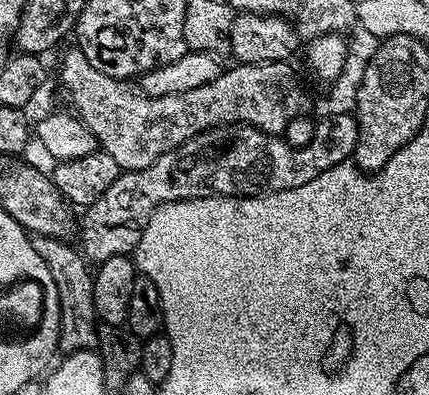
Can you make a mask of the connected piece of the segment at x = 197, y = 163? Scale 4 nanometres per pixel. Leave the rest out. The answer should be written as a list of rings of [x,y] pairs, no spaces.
[[[352,113],[321,120],[316,126],[314,139],[310,139],[304,149],[290,147],[283,136],[264,133],[252,125],[218,125],[215,129],[207,129],[205,133],[196,133],[186,143],[154,159],[150,167],[121,172],[120,177],[110,183],[109,189],[83,210],[84,218],[78,221],[79,248],[92,263],[135,254],[142,239],[142,231],[146,231],[146,223],[150,223],[150,215],[154,215],[158,207],[199,197],[264,197],[267,193],[302,187],[310,183],[310,179],[318,179],[322,171],[330,171],[330,167],[338,167],[343,161],[349,160],[355,154],[357,143],[358,123]]]

